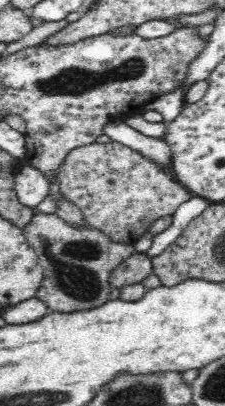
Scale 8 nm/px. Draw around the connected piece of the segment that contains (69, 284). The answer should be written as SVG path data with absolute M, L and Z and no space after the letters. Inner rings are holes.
M37 212L22 232L37 252L44 271L36 297L45 301L51 311L66 314L104 304L112 289L109 283L110 273L135 253L133 245L114 243L93 227L77 229L57 214Z

